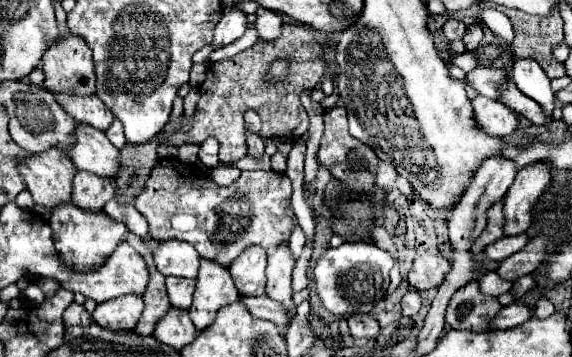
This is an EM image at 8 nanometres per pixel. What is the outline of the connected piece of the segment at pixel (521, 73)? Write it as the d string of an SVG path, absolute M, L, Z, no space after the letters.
M511 58L511 78L525 96L539 102L549 116L553 114L555 94L549 86L547 74L543 72L543 68L535 60Z

